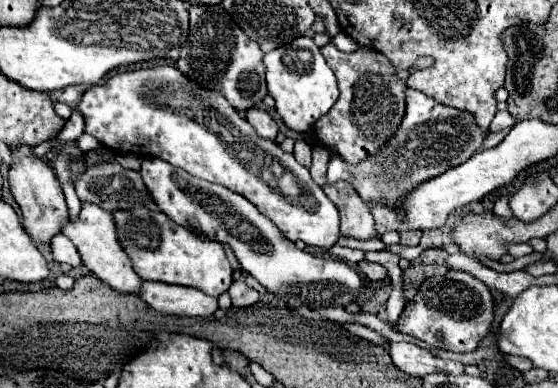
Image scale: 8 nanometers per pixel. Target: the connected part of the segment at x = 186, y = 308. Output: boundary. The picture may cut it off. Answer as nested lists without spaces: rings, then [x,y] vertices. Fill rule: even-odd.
[[[146,281],[142,283],[140,297],[154,307],[158,313],[166,315],[186,315],[186,317],[210,317],[218,309],[218,301],[200,289],[184,285],[168,285]]]

